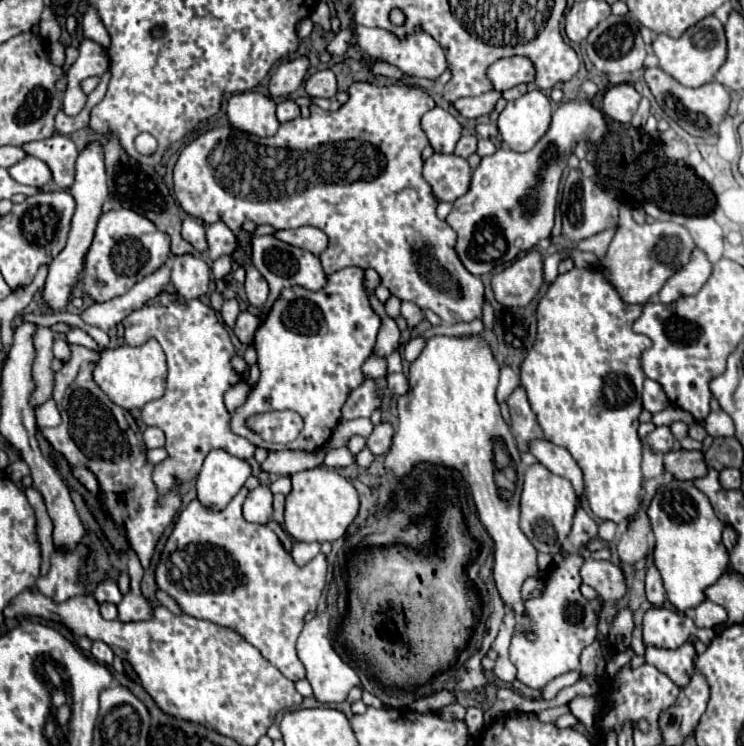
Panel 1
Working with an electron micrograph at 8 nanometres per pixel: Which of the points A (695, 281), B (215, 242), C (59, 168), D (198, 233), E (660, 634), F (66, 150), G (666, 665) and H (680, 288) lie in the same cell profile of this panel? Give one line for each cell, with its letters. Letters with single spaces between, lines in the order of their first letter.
A H
B
C F
D
E
G

